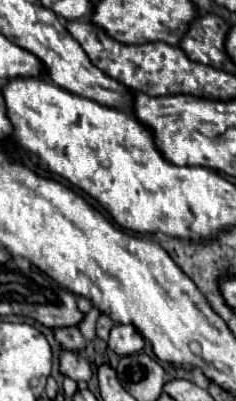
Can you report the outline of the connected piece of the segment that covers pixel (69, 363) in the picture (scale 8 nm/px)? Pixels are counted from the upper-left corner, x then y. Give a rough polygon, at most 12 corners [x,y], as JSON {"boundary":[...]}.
{"boundary":[[62,349],[60,373],[88,381],[92,367],[78,353]]}

